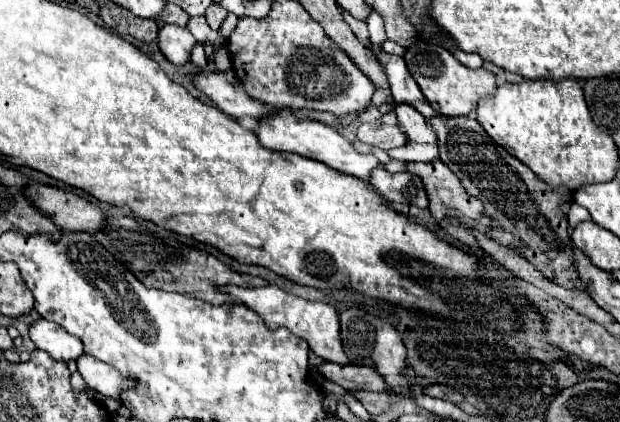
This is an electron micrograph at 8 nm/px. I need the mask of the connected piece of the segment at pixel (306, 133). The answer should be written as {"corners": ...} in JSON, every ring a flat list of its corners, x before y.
{"corners":[[278,115,278,119,262,119,260,129,256,131,260,143,272,151,286,151,286,153,296,153,314,161,320,161,328,167,332,167,334,171,340,173,348,173,354,175,362,181,370,181,370,173,372,169,380,167,378,159,374,155,364,155,358,153,352,143,342,137,338,131,334,131,332,127,326,127,322,123,314,123,314,121,302,121,298,123,298,119,290,119,290,115]]}

